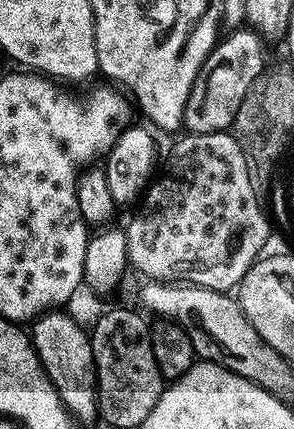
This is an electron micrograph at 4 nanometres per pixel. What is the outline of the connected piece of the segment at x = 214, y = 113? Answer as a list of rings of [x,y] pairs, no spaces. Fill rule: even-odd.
[[[237,29],[229,33],[226,39],[224,36],[203,61],[191,85],[191,93],[187,97],[183,118],[186,132],[202,135],[216,131],[229,131],[233,126],[233,119],[243,104],[248,87],[255,81],[257,75],[262,73],[262,40],[252,30],[241,30]]]

